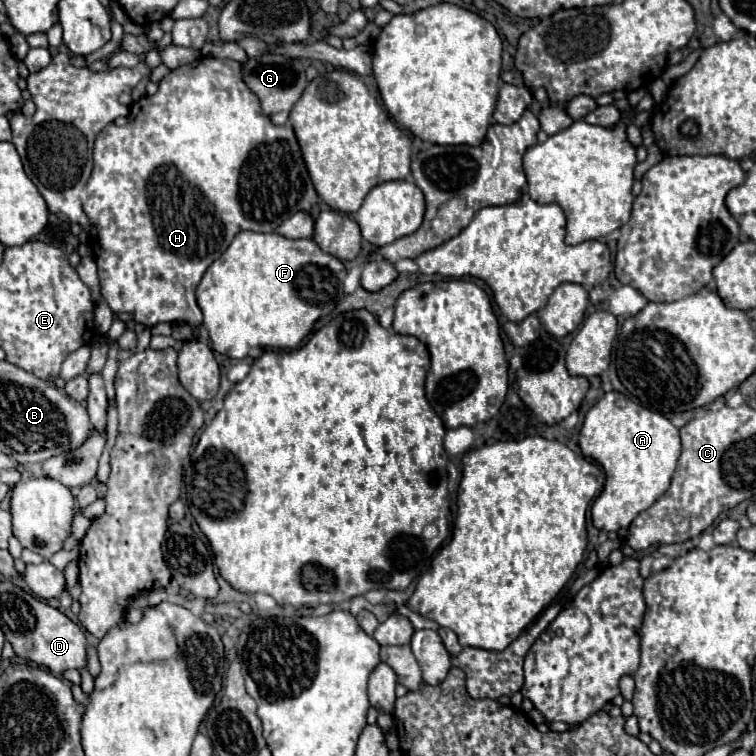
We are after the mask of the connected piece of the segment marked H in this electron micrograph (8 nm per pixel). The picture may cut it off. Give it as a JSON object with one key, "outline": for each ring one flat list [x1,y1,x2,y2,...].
{"outline":[[204,57,198,65,182,65,174,69,168,77,160,81,160,89,156,95,146,95,138,103,130,107,128,123,124,127,118,127,110,123,94,143,94,171,86,185,86,189,80,195,84,213,90,219,90,247,96,257,98,265,98,277,100,277,100,289,102,297,110,305,110,309,118,313,130,313,136,323,142,323,146,327,154,327,156,323,188,323,192,327,202,325,202,311,196,303,194,291,204,275,204,271,228,249,230,241,240,231,260,231,260,233,272,233,278,229,286,217,298,213,298,211,310,211,318,203,318,195,312,187,310,175,306,171,306,163,302,159,294,129,290,125,274,125,268,117,260,113,260,103,256,95,244,85,240,79,240,63,226,59,220,63,220,59]]}

